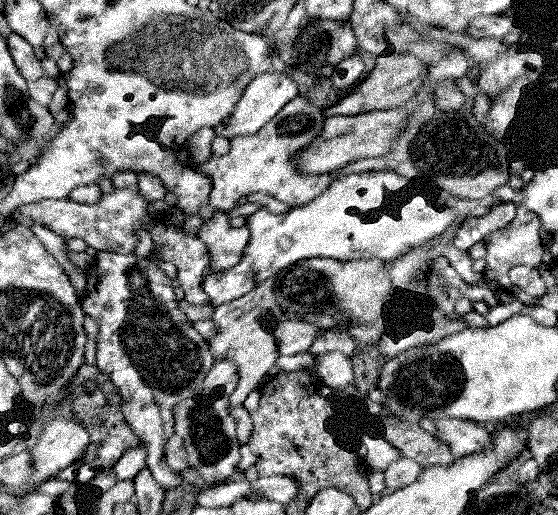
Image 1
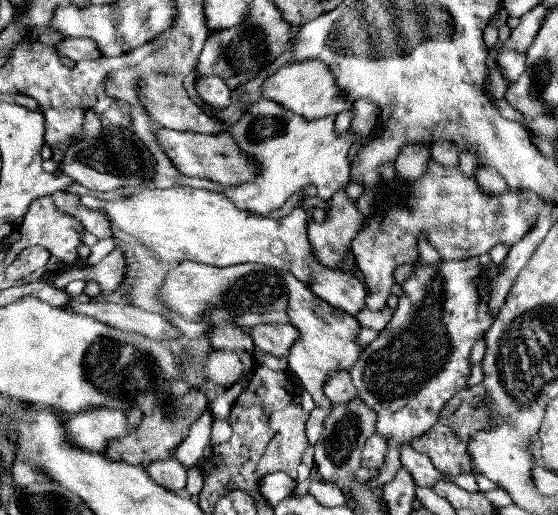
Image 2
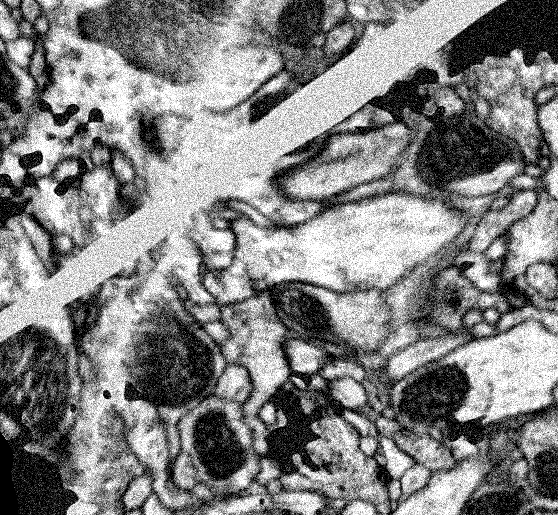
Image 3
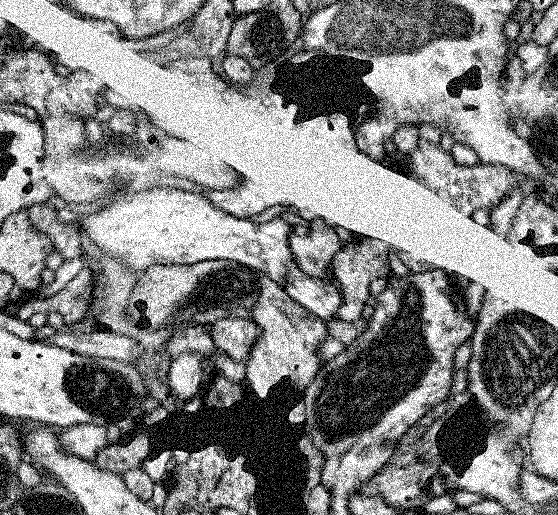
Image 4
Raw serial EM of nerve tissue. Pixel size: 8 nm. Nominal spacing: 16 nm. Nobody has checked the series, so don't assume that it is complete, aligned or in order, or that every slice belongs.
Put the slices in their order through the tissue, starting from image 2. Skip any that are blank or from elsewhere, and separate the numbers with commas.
2, 4, 1, 3

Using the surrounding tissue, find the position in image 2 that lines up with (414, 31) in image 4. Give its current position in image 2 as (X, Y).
(409, 34)

